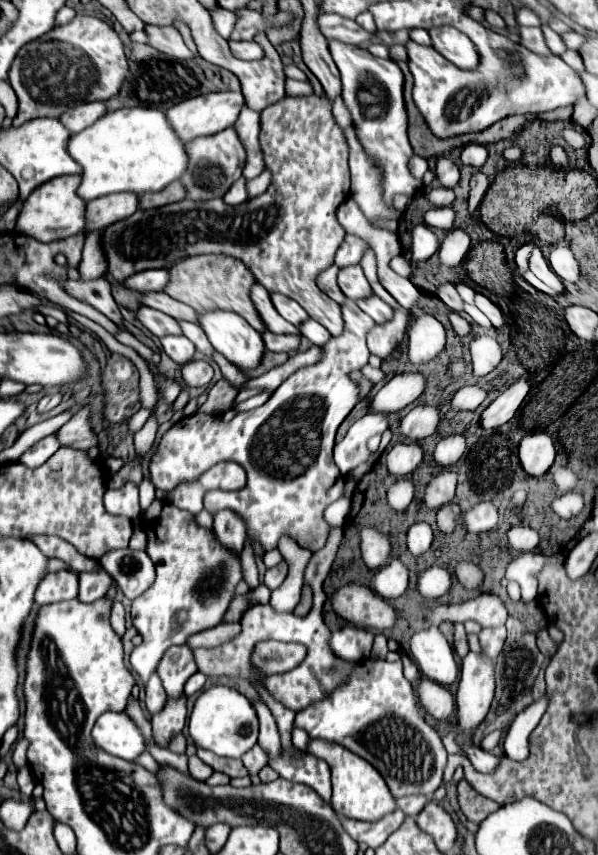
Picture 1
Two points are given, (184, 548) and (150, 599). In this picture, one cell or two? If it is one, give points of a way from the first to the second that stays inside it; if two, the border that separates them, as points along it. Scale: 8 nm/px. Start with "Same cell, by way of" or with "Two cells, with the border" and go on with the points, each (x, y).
Same cell, by way of (171, 580)

